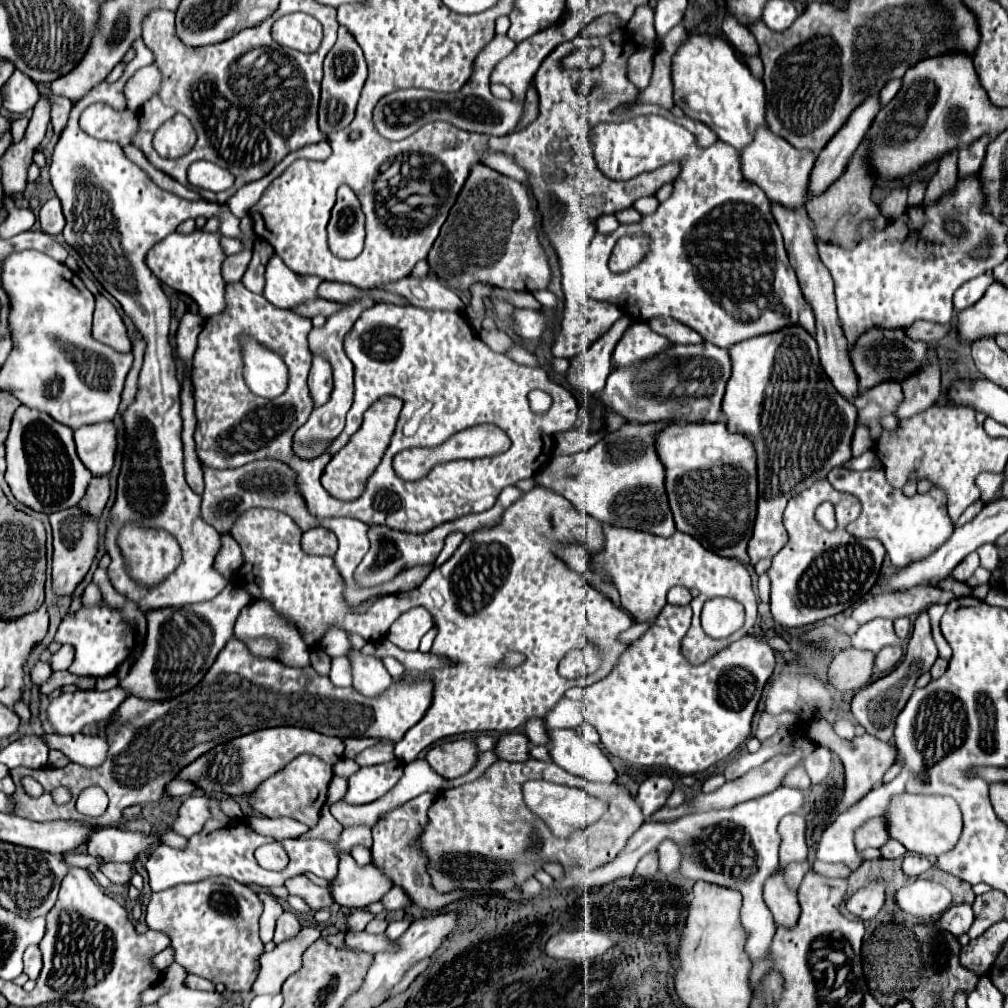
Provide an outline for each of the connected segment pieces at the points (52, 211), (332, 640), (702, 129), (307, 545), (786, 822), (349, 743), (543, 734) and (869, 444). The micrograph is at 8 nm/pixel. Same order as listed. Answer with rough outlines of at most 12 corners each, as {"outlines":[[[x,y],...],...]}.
{"outlines":[[[58,198],[40,208],[40,226],[46,234],[60,234],[64,214]],[[328,630],[320,646],[328,656],[346,656],[350,642],[344,630]],[[696,120],[682,124],[688,128],[698,146],[712,146],[718,138],[716,134]],[[326,528],[302,534],[302,550],[312,556],[334,556],[336,536]],[[804,816],[780,820],[780,864],[808,856]],[[344,738],[346,756],[354,758],[368,746],[376,738]],[[532,718],[522,732],[530,744],[548,744],[548,732],[540,718]],[[858,426],[852,442],[852,456],[872,450],[868,426]]]}

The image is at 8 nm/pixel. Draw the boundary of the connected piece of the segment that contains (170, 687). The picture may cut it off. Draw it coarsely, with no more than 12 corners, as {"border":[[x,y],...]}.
{"border":[[248,594],[148,612],[120,686],[146,700],[194,688],[232,638]]}

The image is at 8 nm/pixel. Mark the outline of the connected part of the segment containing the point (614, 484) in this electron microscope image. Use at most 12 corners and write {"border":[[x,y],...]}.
{"border":[[632,422],[570,458],[572,506],[672,536],[654,434]]}

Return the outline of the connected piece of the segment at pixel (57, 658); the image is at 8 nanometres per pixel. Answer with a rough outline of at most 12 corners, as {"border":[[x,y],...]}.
{"border":[[66,644],[52,656],[52,670],[68,670],[74,658]]}

